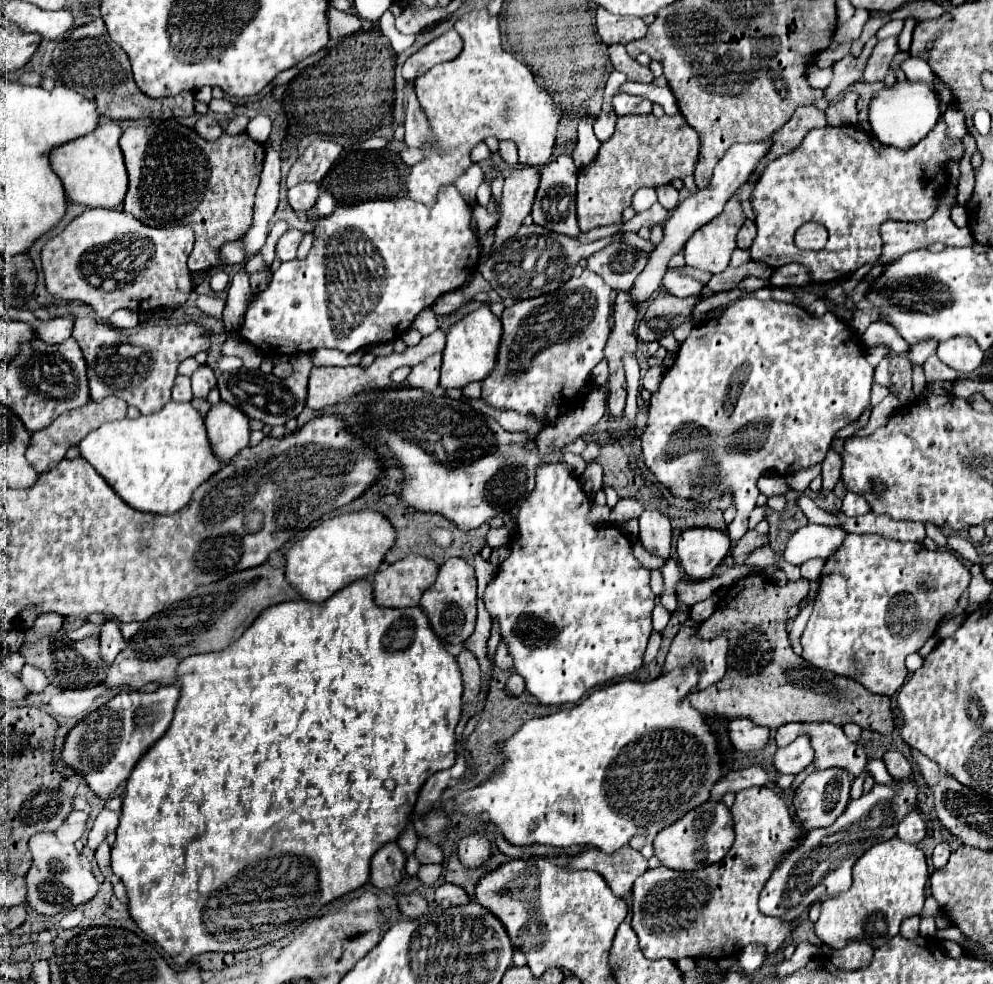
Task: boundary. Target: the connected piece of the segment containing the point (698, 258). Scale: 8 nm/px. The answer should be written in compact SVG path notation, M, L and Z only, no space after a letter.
M731 197L723 209L721 215L717 215L713 221L709 221L707 225L703 225L701 229L697 229L689 241L685 243L683 247L683 255L685 255L685 263L689 267L695 267L695 269L703 269L703 271L709 271L709 273L721 273L727 269L729 265L729 259L731 259L731 253L735 251L735 237L737 237L737 231L741 229L741 225L745 223L745 213L743 213L743 207L741 207L741 201L739 197Z

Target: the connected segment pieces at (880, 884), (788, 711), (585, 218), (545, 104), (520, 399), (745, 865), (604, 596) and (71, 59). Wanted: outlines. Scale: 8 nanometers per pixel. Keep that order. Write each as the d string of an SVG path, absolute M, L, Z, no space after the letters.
M899 837L877 843L855 863L851 889L821 903L815 935L833 949L841 949L849 941L865 941L871 947L881 947L899 933L903 919L921 915L927 879L925 855L917 845L905 843Z
M799 579L795 583L787 583L785 585L785 593L781 587L773 587L767 581L737 581L731 589L729 595L719 603L717 611L701 623L699 635L711 637L711 635L721 635L723 631L729 633L729 657L727 657L727 673L725 677L715 683L711 689L703 689L703 691L695 691L687 697L687 701L701 711L703 715L723 715L727 719L735 719L735 717L747 717L753 719L757 725L767 727L767 729L777 729L785 723L791 721L813 721L813 723L835 723L839 727L843 727L845 723L855 723L861 729L869 729L869 731L877 731L883 735L889 735L895 727L895 719L893 719L893 711L891 711L891 701L889 697L881 697L881 695L873 695L869 693L863 685L859 685L853 679L847 677L839 677L827 671L821 671L813 665L809 665L807 661L801 661L799 655L793 653L791 645L789 645L789 637L787 637L787 609L795 603L801 603L809 593L809 581L807 579Z
M681 113L669 117L625 115L617 119L615 133L599 147L593 163L579 171L576 211L581 231L623 221L623 211L641 187L669 185L675 179L693 175L699 157L699 135Z
M487 9L465 13L455 23L455 31L463 37L463 53L455 61L429 69L415 81L417 99L437 139L437 149L423 149L425 161L411 167L407 177L409 197L423 205L433 205L441 187L455 183L461 173L453 173L453 163L469 167L469 147L487 137L511 139L519 149L521 165L539 167L549 163L561 119L561 109L537 85L529 67L503 51L499 17L489 15Z
M585 269L581 277L571 277L557 291L557 295L547 293L535 299L517 301L513 307L507 307L501 317L503 339L497 367L483 381L483 401L497 409L513 409L521 415L531 415L539 421L555 421L559 415L567 413L577 397L583 395L591 369L603 359L603 347L611 333L611 313L611 289L589 269Z
M749 787L749 789L741 791L741 793L737 793L735 805L731 807L731 817L733 817L733 829L735 829L735 843L733 843L733 847L729 849L729 853L723 857L721 863L709 865L709 867L699 869L699 871L675 871L675 869L669 869L669 867L657 867L657 869L649 869L649 871L645 871L641 877L637 877L637 881L635 881L635 891L633 891L633 909L631 909L631 911L633 911L633 919L631 919L631 927L633 927L633 931L637 933L637 937L639 937L639 947L641 947L643 955L645 955L647 959L681 959L681 957L697 959L697 957L711 957L711 959L719 961L719 959L723 959L723 957L735 957L735 955L737 955L745 945L749 945L749 943L763 943L763 945L767 945L767 953L775 953L775 951L783 945L783 941L793 933L795 925L791 925L791 923L787 925L785 921L777 921L775 917L765 917L765 915L761 915L757 901L759 901L759 893L761 893L763 885L767 883L769 875L773 873L775 865L797 845L797 841L799 841L803 829L791 819L783 797L781 797L779 793L775 793L775 791L771 791L769 787Z
M551 463L543 465L537 471L537 485L533 493L525 499L525 503L519 509L517 515L517 535L511 539L511 555L507 561L503 561L489 583L485 591L485 607L491 615L491 619L499 621L501 625L501 637L509 645L509 653L513 655L515 661L515 673L519 673L525 683L527 691L537 697L541 705L563 705L563 703L577 703L587 691L591 691L597 685L603 685L615 677L631 675L643 665L643 653L651 635L651 611L655 607L655 595L651 593L649 587L649 571L635 559L631 551L631 541L613 525L589 525L587 523L587 513L591 509L591 501L587 493L583 491L579 479L563 465L563 463Z
M101 17L95 21L73 29L63 41L57 43L53 51L53 69L57 79L77 89L81 95L97 103L97 109L103 117L121 121L121 119L171 119L171 117L191 117L193 111L193 93L183 91L173 97L153 99L141 93L131 75L131 65L127 53L111 41L107 27Z

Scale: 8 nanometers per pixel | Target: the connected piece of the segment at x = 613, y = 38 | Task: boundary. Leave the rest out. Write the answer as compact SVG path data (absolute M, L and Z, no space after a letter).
M597 9L597 33L605 45L621 43L627 45L629 41L641 39L647 33L647 25L639 17L621 17L611 15L607 9Z

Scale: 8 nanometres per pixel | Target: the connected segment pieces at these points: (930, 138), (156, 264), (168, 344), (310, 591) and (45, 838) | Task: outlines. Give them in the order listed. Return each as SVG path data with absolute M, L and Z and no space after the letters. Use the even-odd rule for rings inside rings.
M941 119L941 121L937 123L937 127L925 137L925 141L919 141L919 143L917 143L915 147L911 147L909 151L899 151L899 149L895 149L895 147L875 147L873 141L871 141L871 137L869 137L863 129L859 129L859 127L849 127L849 125L845 125L845 127L823 127L823 129L813 129L813 131L809 131L809 133L805 135L805 139L803 139L803 143L801 143L799 149L795 149L793 153L787 153L787 155L775 159L775 161L771 161L771 163L765 167L763 175L759 177L759 181L757 181L757 185L755 185L753 193L751 193L751 199L749 199L749 201L751 201L753 213L755 213L755 223L757 223L757 237L755 237L753 245L751 245L751 249L749 249L753 261L761 261L761 263L769 265L771 269L783 267L783 265L787 265L787 263L801 263L801 265L805 265L805 267L811 269L813 281L837 281L837 279L843 279L843 277L855 273L859 267L863 267L863 265L867 265L867 263L875 263L875 261L879 259L879 255L881 255L881 235L879 235L879 225L881 225L881 223L885 223L887 219L893 219L893 221L925 221L925 219L929 219L929 217L937 211L937 197L939 197L941 189L947 187L947 171L945 171L945 169L947 169L947 163L953 159L953 149L949 149L949 147L955 147L955 161L959 161L959 159L963 157L963 153L965 153L965 145L963 145L963 141L947 143L947 129L945 129L945 121L943 121L943 119ZM809 221L817 221L817 223L825 225L827 231L829 231L829 241L827 241L827 245L825 245L825 249L821 249L821 251L799 249L799 247L793 243L795 231L797 231L803 223L809 223Z
M89 209L73 219L57 237L47 241L41 253L43 275L47 291L53 297L65 301L81 301L95 309L101 319L107 319L117 309L151 311L157 307L181 307L193 291L191 271L187 269L187 257L193 249L195 235L189 227L155 229L143 225L133 215L117 209Z
M83 317L75 321L73 339L79 343L87 359L91 399L103 401L105 397L115 395L127 401L127 405L137 407L143 415L155 413L171 401L179 363L199 351L207 351L211 345L209 329L193 321L165 327L143 327L137 333L125 335L125 331L99 323L93 317Z
M377 511L343 513L323 520L321 525L311 527L303 539L295 539L285 555L287 581L299 589L307 601L321 603L345 585L367 579L377 573L385 559L385 553L397 541L397 533L387 517Z
M43 831L29 839L29 849L33 853L33 865L27 873L27 903L37 913L59 915L63 911L73 911L97 895L99 883L91 873L91 865L83 861L83 855L73 845L65 845L55 833Z

